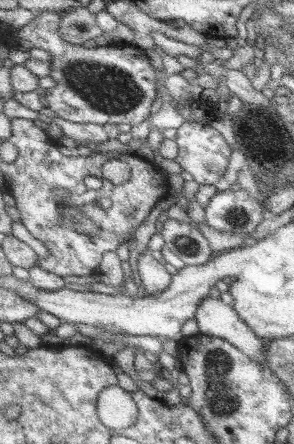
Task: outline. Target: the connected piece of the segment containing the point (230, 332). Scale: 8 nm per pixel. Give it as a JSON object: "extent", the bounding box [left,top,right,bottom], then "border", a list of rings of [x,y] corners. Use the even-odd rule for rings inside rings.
{"extent":[195,297,265,369],"border":[[[207,297],[200,301],[195,317],[200,334],[218,337],[232,344],[249,361],[257,363],[263,369],[265,342],[258,337],[231,305],[221,299]]]}

